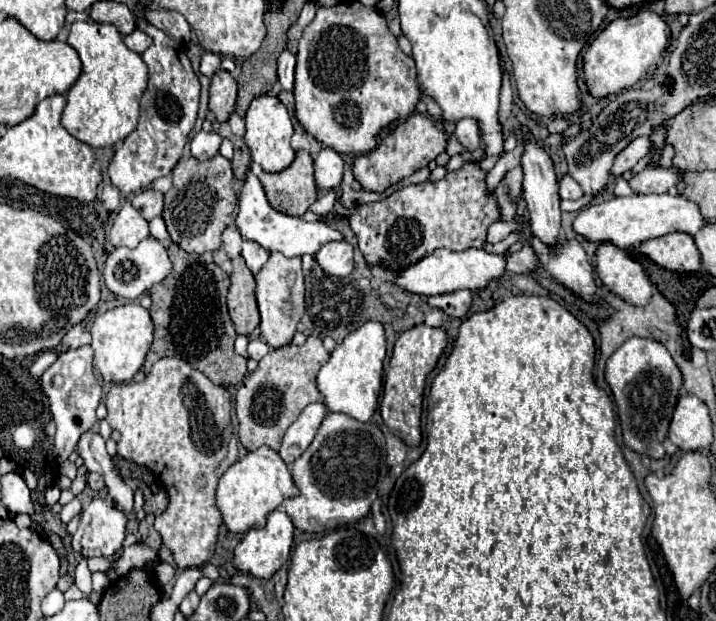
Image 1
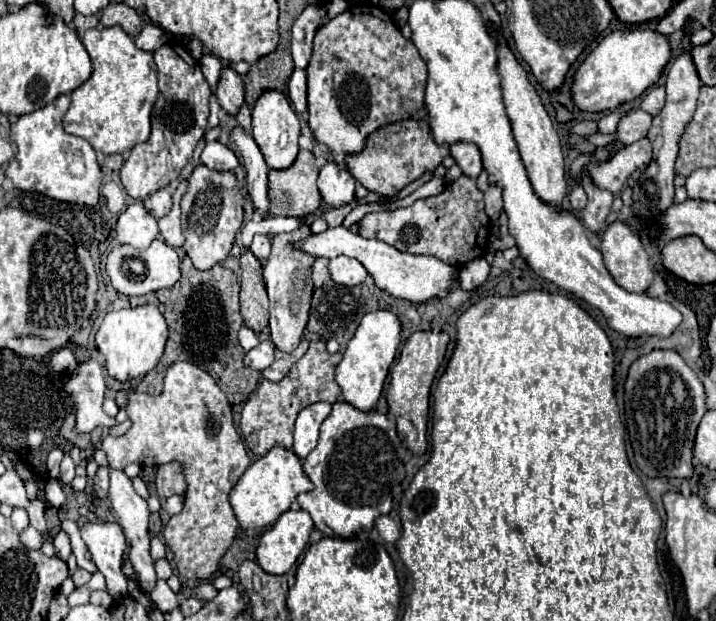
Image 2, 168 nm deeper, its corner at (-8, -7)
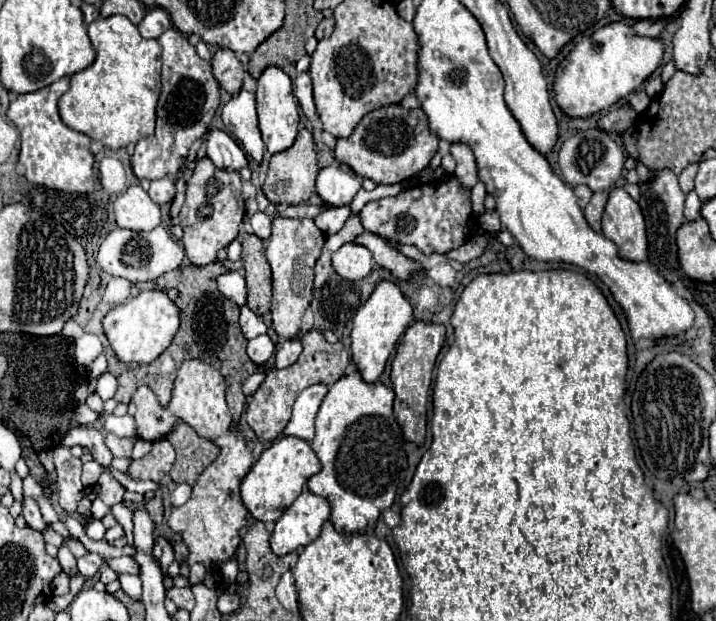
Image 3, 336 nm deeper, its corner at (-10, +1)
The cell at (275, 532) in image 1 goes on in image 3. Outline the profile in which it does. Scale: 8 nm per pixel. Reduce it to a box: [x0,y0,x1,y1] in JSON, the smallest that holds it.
[270,490,330,556]

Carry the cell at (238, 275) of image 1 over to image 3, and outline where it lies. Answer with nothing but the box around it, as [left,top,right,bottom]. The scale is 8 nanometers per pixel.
[242,234,272,316]

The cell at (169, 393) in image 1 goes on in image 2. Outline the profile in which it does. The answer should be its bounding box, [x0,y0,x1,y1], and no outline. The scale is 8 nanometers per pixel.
[100,362,244,580]

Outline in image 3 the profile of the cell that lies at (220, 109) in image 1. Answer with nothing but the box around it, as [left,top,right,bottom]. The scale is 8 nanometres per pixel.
[212,50,244,96]

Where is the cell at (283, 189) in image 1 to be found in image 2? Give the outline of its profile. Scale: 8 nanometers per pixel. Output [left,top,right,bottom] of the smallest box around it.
[268,150,320,216]

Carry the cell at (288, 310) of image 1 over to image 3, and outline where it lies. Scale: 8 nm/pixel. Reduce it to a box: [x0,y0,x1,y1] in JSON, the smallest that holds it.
[266,216,324,340]

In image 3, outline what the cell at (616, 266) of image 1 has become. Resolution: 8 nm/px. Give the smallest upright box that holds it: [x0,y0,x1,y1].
[602,188,648,260]

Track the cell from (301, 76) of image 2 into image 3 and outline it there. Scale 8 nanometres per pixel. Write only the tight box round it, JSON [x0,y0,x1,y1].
[294,72,316,118]

